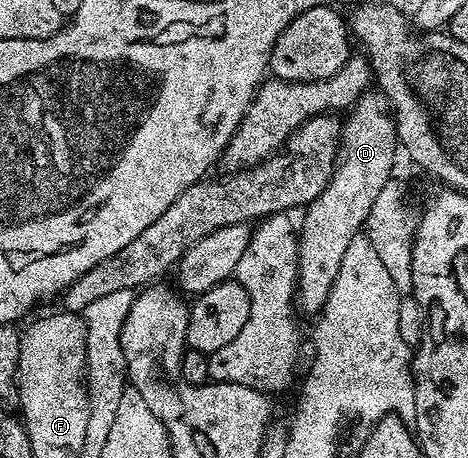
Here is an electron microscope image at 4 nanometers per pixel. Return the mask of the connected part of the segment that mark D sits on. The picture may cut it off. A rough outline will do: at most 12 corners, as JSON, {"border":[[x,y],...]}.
{"border":[[366,91],[337,166],[299,221],[295,305],[325,308],[399,154],[397,124]]}

